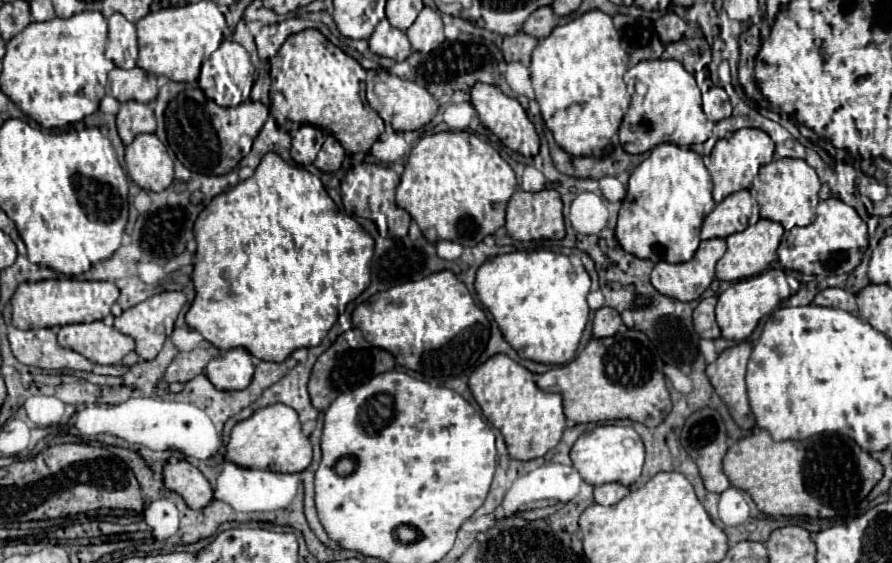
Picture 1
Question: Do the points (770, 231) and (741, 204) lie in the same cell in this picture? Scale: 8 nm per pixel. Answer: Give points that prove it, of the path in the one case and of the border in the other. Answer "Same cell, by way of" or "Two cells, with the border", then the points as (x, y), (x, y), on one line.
Two cells, with the border (726, 239), (729, 235), (733, 235), (733, 233), (744, 231), (749, 225), (755, 225), (761, 219)

